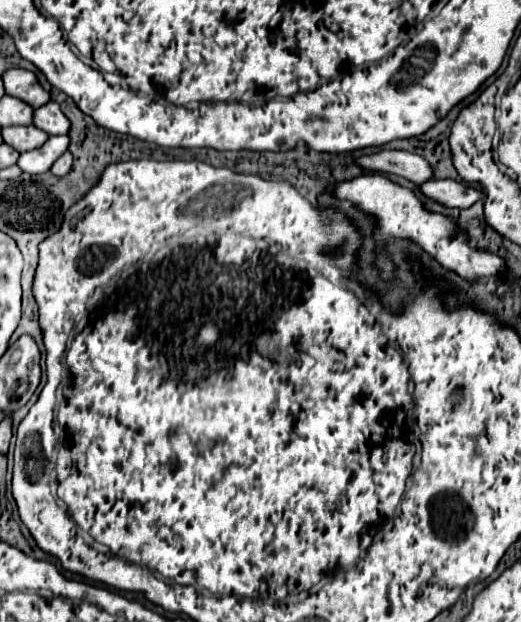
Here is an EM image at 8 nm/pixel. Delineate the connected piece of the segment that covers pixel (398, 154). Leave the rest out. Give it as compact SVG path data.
M382 150L370 156L360 156L356 160L362 168L384 172L384 174L396 174L412 180L414 184L424 184L428 178L434 178L432 166L418 154L402 152L402 150Z

